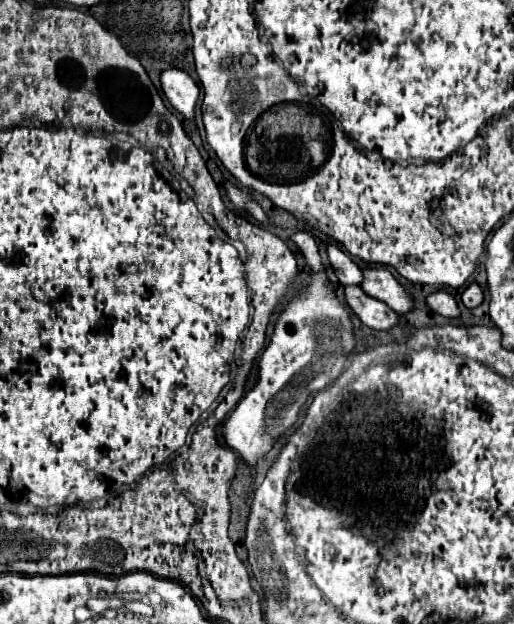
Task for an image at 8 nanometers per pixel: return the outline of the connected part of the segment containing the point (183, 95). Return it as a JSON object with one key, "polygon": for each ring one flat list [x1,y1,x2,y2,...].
{"polygon":[[168,69,162,73,160,77,162,81,162,91,166,95,166,99,170,101,170,105,180,111,186,119,194,119,194,109,198,103,198,95,200,89,194,83,194,79,180,69]]}

